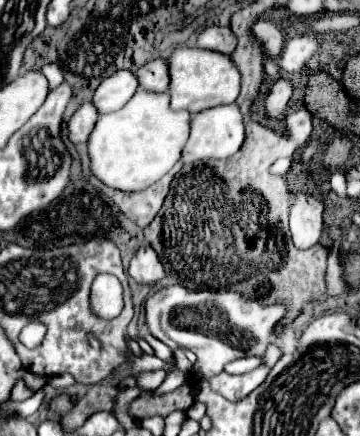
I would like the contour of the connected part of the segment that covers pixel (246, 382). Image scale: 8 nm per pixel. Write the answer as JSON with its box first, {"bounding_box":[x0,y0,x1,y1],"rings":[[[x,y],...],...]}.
{"bounding_box":[210,366,270,402],"rings":[[[258,366],[256,370],[242,374],[242,376],[230,376],[230,374],[222,372],[210,380],[210,386],[214,392],[222,394],[226,400],[238,402],[238,400],[246,398],[254,388],[258,388],[266,380],[268,372],[270,370],[264,366]]]}

